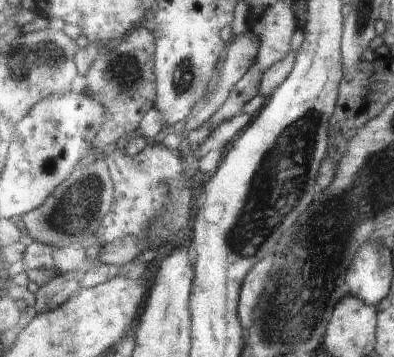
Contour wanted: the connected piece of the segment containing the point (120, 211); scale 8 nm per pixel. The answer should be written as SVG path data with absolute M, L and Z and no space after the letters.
M159 144L145 148L139 156L129 156L125 150L115 150L111 154L111 158L107 160L107 164L115 178L115 186L117 186L115 200L117 202L113 204L107 218L101 222L99 240L103 244L127 238L129 234L141 236L145 232L145 228L149 228L149 222L153 220L153 216L157 216L157 212L161 210L161 206L165 202L169 186L163 182L167 178L175 178L175 176L187 178L181 156L177 152L167 150L165 146L159 146Z

